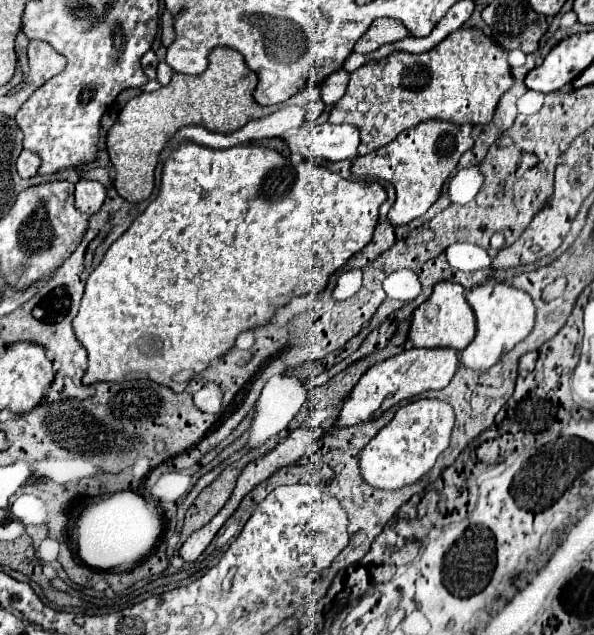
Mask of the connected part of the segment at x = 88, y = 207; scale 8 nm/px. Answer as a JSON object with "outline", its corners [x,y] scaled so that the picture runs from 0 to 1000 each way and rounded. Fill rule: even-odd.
{"outline":[[[135,282],[128,288],[128,329],[138,335],[162,335],[172,320],[178,313],[178,298],[172,288],[165,285],[148,285],[148,282]]]}

